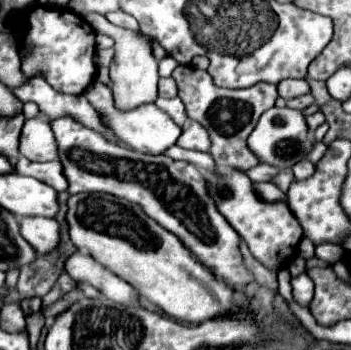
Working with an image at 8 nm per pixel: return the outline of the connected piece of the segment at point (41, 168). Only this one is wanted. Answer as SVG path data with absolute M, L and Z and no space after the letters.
M19 157L19 161L17 161L17 173L31 175L31 177L51 185L55 191L67 191L67 179L63 177L63 167L61 167L59 161L29 163L25 157Z

